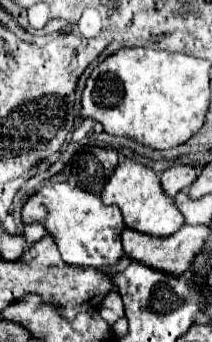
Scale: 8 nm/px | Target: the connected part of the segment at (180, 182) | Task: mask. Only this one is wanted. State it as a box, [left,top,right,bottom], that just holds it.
[160,164,196,196]

